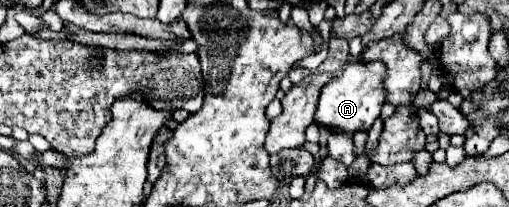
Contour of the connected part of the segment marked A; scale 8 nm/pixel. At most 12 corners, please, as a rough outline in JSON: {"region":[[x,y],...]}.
{"region":[[381,62],[347,64],[323,86],[315,124],[367,132],[385,102]]}

